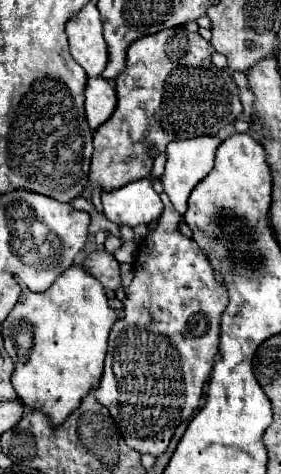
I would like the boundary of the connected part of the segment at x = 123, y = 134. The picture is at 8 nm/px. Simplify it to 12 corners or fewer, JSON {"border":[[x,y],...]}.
{"border":[[185,26],[135,40],[83,198],[219,134],[239,88]]}

